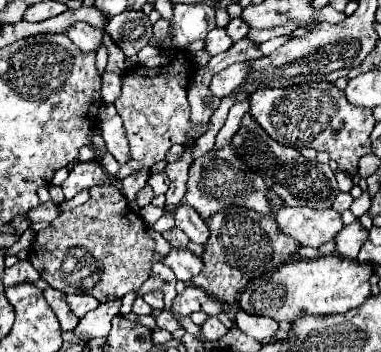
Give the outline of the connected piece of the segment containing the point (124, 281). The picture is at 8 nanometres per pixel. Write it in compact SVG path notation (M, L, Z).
M99 185L89 189L89 193L91 197L87 203L61 213L47 229L37 231L29 261L53 289L65 295L87 293L107 303L137 291L149 279L153 253L159 251L165 255L171 245L131 211L119 187Z

